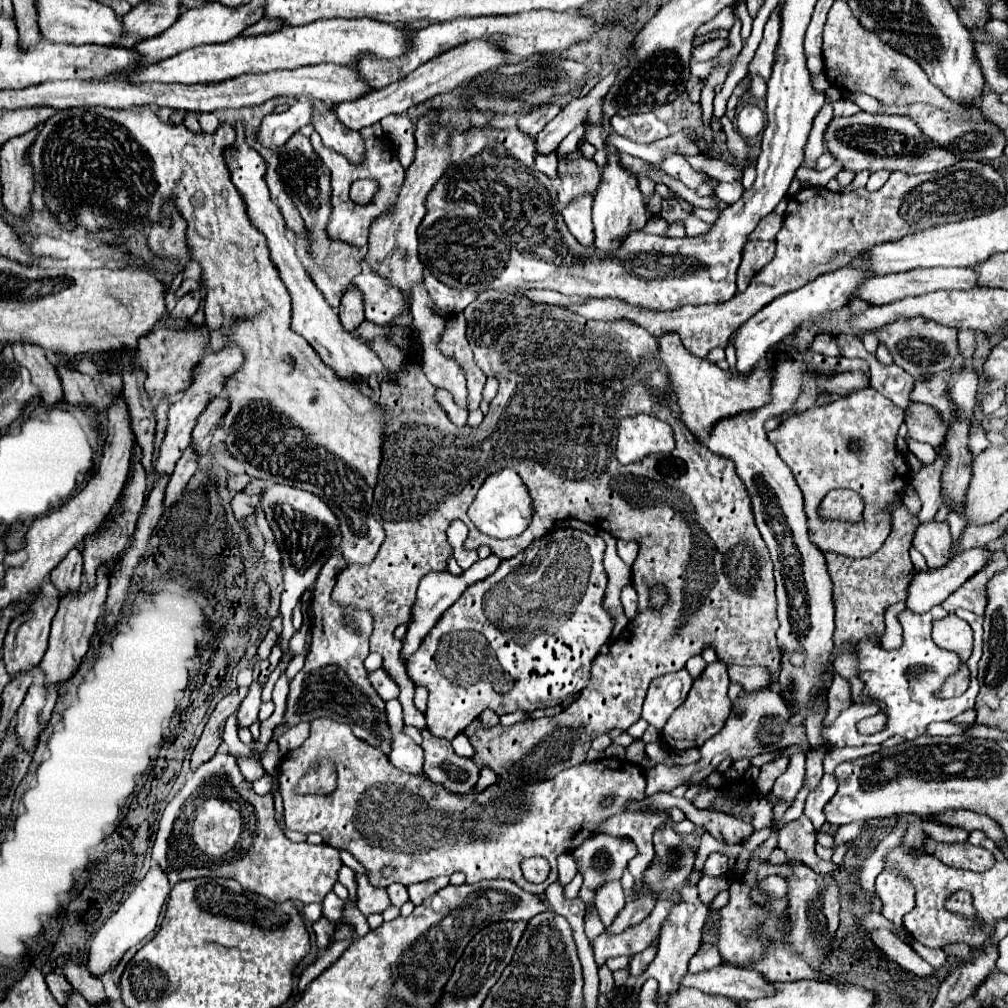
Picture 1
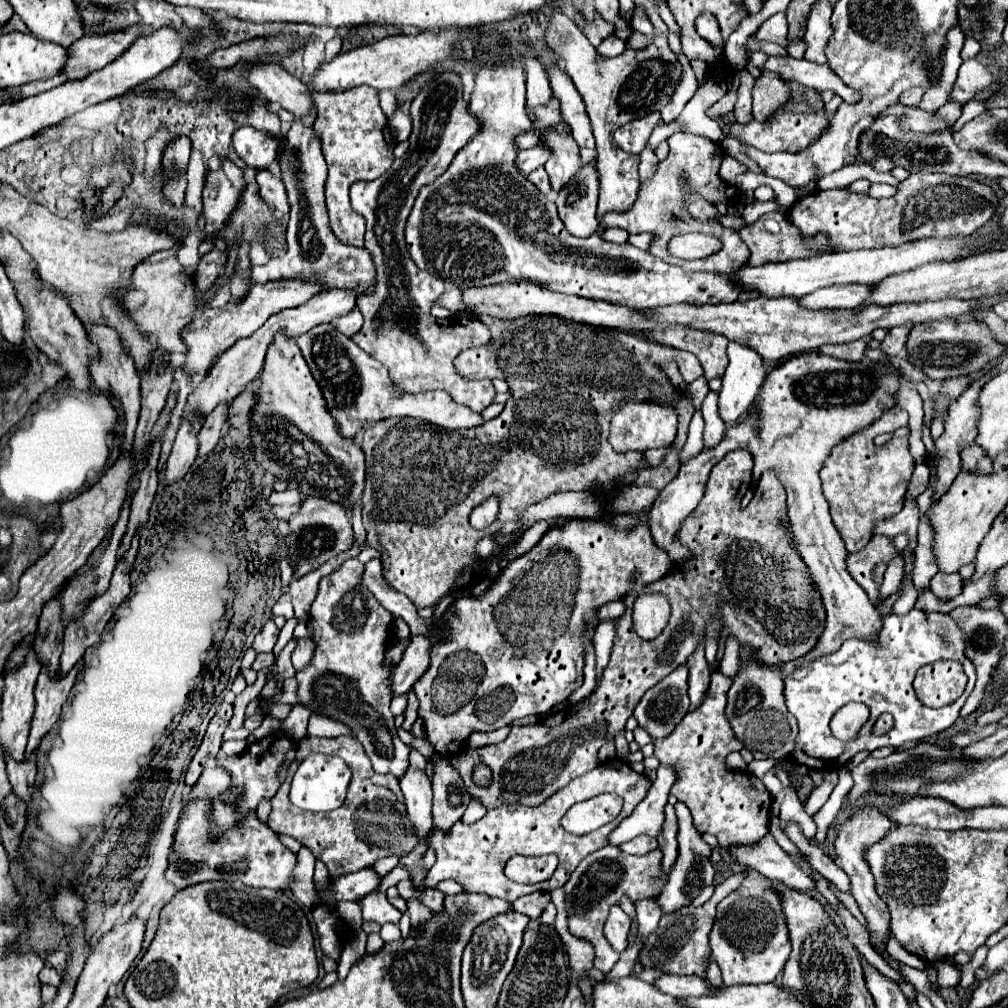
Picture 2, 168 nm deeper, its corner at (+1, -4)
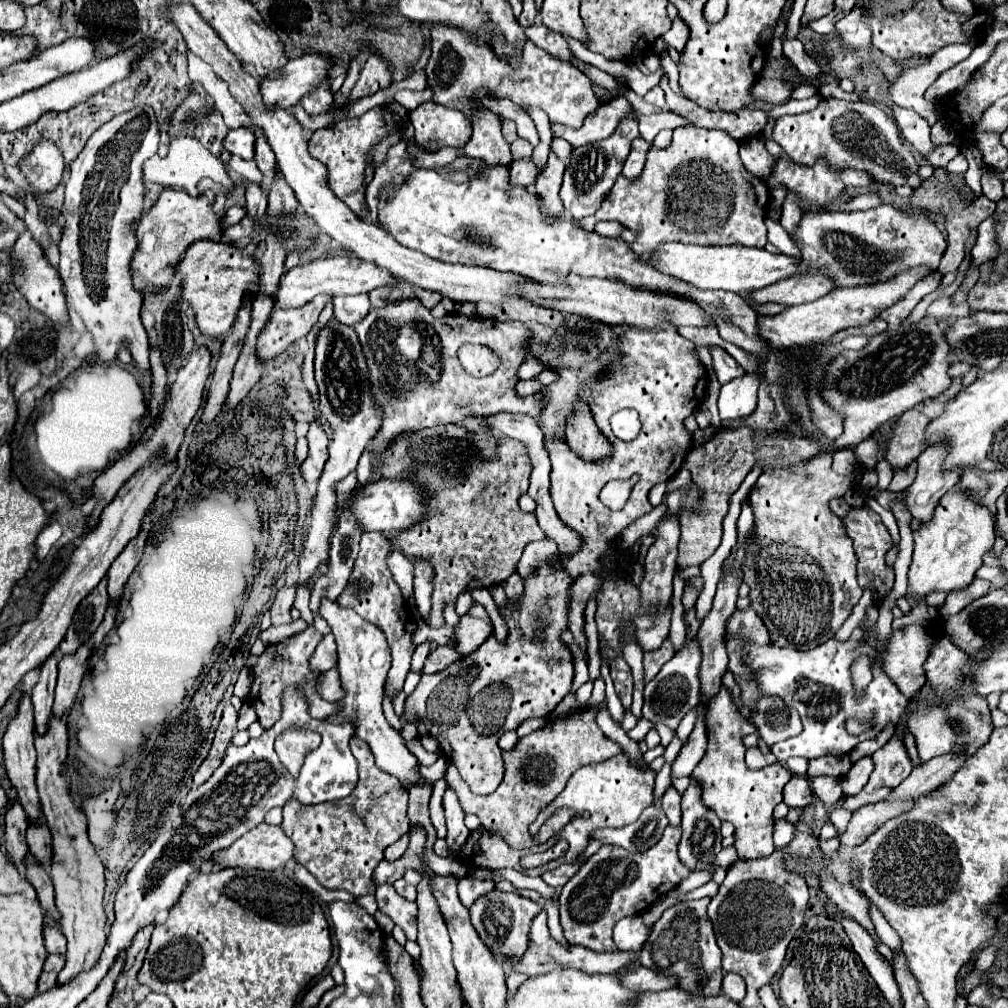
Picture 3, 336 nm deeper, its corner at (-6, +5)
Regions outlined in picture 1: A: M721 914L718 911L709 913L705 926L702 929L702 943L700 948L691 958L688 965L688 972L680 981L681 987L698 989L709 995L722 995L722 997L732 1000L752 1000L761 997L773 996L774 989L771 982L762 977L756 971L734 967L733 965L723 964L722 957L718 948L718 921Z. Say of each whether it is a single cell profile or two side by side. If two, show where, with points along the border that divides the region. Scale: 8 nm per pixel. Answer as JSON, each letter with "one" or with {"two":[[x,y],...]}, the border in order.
{"A":{"two":[[722,964],[699,972],[688,972]]}}

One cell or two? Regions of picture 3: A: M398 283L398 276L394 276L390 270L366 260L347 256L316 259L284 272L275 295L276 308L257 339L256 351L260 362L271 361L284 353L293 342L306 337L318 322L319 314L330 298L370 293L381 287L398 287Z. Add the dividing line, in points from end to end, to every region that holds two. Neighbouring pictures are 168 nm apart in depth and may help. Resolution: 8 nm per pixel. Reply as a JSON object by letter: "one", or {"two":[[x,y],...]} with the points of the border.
{"A":{"two":[[330,297],[320,294],[295,307],[276,308]]}}

